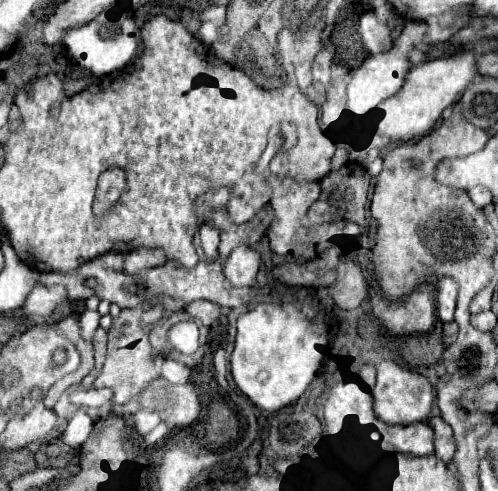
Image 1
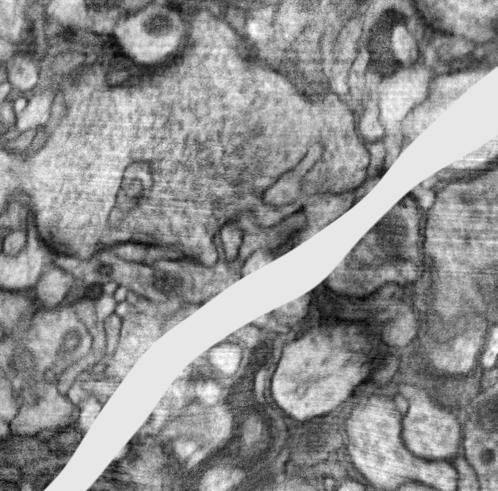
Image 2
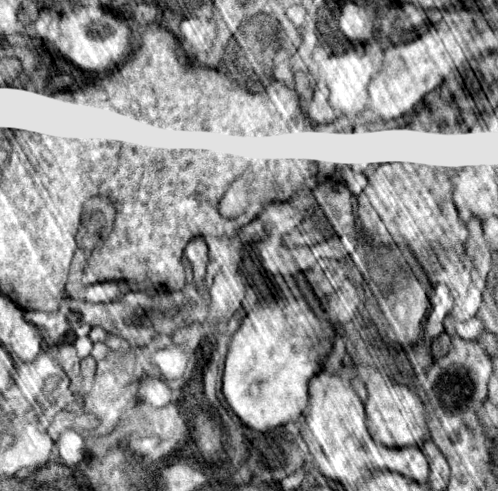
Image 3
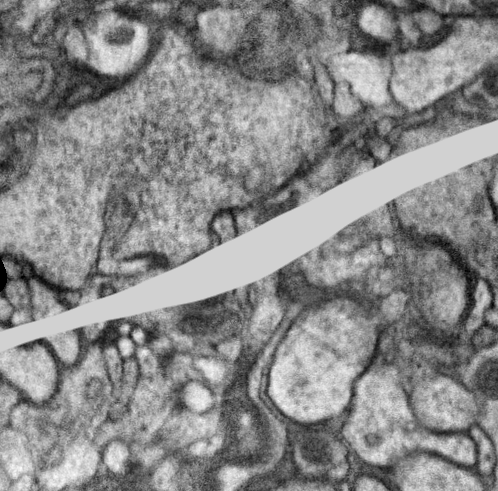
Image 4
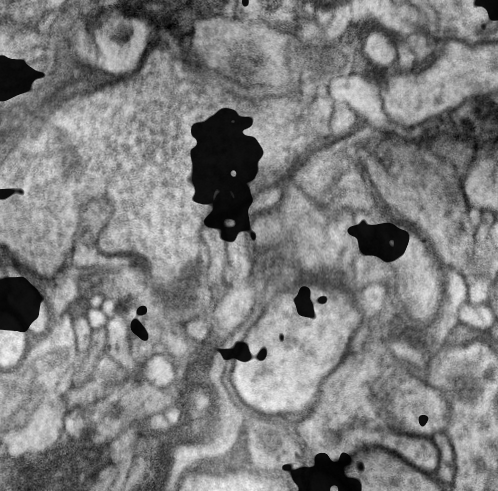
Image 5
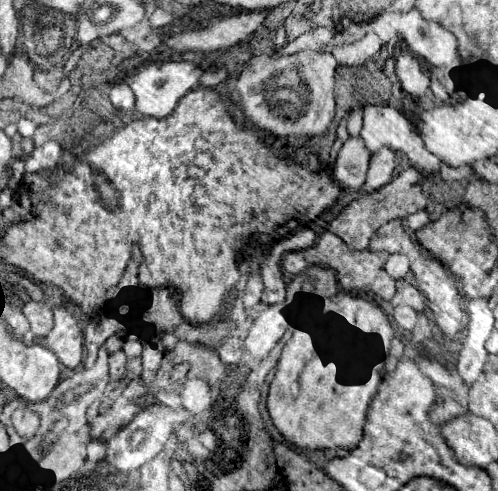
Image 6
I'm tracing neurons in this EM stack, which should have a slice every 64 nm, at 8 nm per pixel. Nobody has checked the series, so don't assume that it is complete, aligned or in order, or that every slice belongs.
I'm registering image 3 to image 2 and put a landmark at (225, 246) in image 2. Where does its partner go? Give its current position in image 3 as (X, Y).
(192, 265)

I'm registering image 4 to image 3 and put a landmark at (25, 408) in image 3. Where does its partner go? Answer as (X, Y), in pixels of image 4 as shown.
(70, 418)

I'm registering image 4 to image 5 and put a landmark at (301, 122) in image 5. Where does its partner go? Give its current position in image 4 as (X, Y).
(303, 114)

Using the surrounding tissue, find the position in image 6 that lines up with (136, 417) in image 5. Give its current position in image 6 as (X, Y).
(167, 441)

